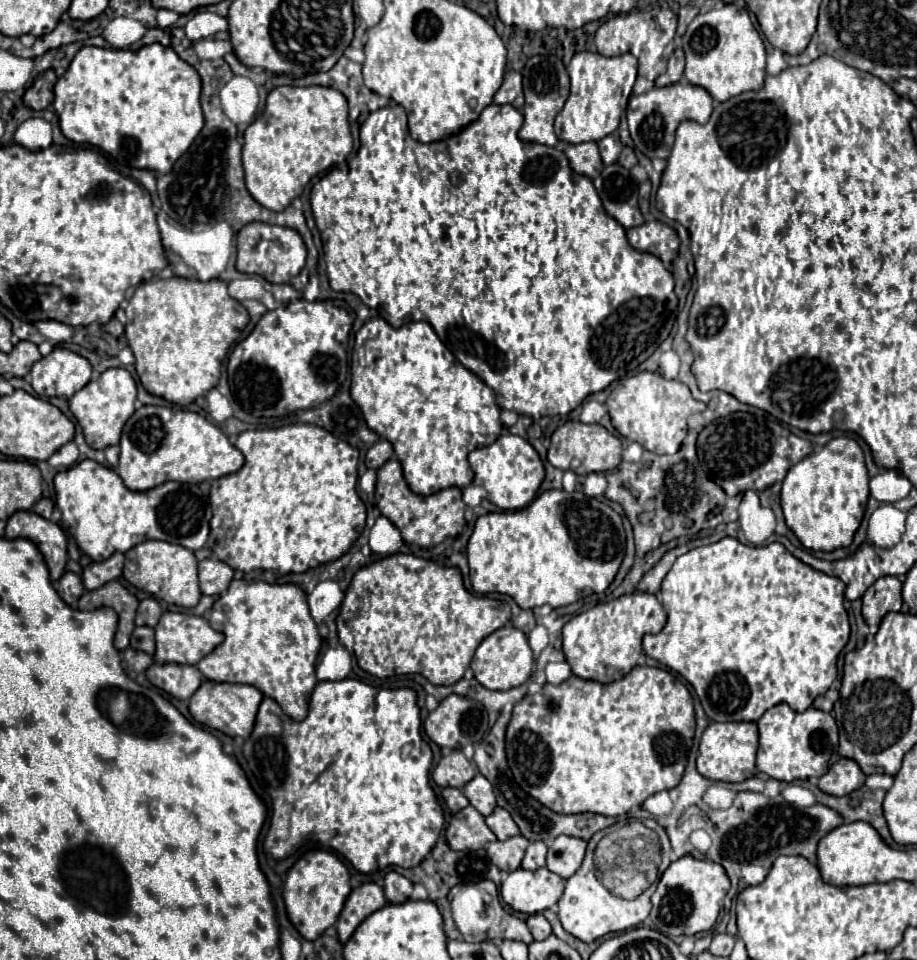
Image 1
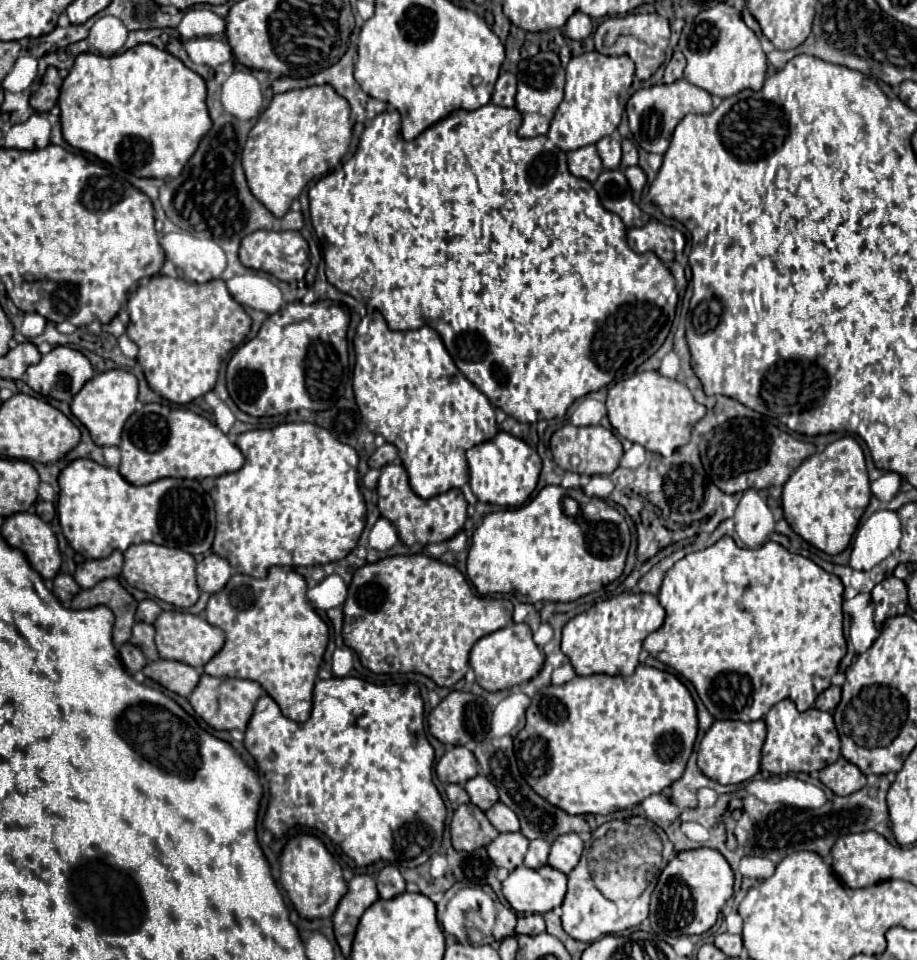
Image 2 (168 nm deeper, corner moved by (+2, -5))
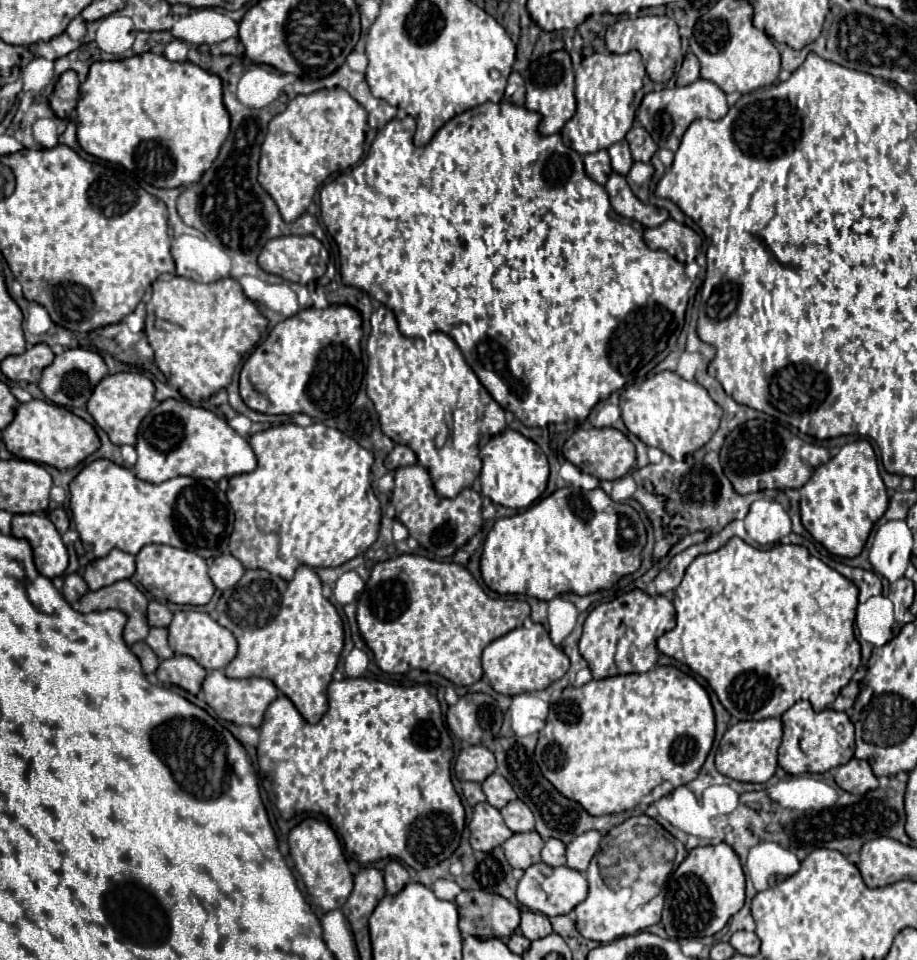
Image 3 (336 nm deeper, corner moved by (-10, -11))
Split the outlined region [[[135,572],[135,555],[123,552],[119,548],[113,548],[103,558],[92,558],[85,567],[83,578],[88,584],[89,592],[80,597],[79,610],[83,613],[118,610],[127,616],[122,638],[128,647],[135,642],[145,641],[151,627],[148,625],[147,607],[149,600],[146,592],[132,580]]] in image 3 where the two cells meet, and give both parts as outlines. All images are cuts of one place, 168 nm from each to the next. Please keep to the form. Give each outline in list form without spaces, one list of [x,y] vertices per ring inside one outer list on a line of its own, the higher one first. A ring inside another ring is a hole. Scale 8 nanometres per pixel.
[[[113,548],[103,558],[92,558],[82,575],[89,591],[93,591],[111,586],[119,580],[132,579],[134,572],[135,555]]]
[[[132,579],[119,580],[111,586],[86,592],[80,597],[79,610],[83,613],[118,610],[127,616],[122,638],[128,647],[145,641],[151,627],[148,625],[146,592]]]

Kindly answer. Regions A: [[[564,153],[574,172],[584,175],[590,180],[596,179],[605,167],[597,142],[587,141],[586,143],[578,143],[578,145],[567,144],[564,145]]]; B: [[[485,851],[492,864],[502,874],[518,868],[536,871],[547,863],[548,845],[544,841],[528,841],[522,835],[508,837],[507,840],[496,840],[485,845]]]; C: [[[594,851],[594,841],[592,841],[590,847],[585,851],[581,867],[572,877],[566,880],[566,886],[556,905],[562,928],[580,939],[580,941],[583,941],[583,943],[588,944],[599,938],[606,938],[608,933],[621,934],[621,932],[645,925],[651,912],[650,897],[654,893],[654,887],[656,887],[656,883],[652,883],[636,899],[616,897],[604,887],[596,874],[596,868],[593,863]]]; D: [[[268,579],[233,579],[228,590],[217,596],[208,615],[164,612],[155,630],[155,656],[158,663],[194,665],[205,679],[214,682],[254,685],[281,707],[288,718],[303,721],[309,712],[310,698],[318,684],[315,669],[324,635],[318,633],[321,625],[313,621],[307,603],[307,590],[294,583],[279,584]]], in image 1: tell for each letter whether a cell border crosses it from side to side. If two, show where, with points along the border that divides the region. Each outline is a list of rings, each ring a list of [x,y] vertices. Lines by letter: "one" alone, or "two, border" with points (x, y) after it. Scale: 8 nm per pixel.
A: one
B: two, border (531, 841), (521, 858), (521, 867)
C: one
D: two, border (207, 616), (209, 624), (219, 631), (224, 638), (221, 643), (206, 654), (196, 665)

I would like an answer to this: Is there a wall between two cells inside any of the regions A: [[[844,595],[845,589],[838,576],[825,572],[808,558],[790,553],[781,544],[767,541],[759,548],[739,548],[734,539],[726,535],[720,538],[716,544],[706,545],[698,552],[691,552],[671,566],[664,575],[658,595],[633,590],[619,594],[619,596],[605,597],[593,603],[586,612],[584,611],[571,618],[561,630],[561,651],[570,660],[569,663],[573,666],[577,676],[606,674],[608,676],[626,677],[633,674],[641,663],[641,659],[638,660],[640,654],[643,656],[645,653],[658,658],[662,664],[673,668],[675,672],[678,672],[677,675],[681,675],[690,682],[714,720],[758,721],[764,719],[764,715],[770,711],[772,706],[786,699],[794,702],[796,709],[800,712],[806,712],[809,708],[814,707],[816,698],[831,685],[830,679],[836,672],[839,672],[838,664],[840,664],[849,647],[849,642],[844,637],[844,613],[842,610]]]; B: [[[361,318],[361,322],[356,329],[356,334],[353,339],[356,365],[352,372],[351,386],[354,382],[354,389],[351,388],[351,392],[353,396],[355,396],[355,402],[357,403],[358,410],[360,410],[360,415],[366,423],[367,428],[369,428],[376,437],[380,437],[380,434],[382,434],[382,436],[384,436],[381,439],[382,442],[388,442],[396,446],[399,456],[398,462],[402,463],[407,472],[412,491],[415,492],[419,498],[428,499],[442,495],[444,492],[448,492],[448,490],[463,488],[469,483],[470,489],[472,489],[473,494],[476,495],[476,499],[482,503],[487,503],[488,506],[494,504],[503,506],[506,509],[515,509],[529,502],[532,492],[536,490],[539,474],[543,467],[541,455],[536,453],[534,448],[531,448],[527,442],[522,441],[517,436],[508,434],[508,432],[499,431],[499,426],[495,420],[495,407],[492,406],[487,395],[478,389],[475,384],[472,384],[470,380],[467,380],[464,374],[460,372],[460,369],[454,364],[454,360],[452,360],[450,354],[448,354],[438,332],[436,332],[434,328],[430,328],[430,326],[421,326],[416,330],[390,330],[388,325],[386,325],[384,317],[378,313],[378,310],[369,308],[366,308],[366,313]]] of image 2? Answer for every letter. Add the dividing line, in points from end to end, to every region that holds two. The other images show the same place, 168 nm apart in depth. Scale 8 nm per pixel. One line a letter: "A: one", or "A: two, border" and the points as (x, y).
A: two, border (657, 595), (657, 600), (664, 610), (664, 619), (661, 625), (643, 640), (644, 652)
B: two, border (499, 431), (490, 439), (473, 445), (464, 453), (469, 482)

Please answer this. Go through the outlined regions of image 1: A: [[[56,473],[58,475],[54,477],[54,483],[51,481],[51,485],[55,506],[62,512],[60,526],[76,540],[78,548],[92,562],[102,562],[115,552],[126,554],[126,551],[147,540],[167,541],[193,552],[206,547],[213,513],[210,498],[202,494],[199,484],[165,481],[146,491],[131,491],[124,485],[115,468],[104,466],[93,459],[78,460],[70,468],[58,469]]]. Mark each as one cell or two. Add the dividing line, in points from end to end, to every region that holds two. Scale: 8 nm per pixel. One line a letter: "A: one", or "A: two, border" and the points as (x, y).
A: one

